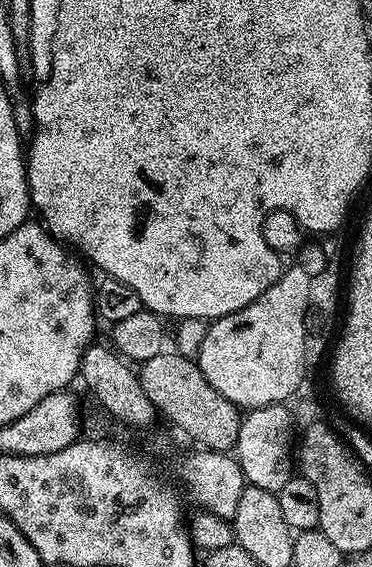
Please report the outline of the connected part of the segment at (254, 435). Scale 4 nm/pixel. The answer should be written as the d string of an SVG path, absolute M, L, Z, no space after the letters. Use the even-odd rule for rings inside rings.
M285 403L266 405L247 411L241 419L234 452L245 481L264 491L276 493L292 476L290 452L294 450L296 425Z

